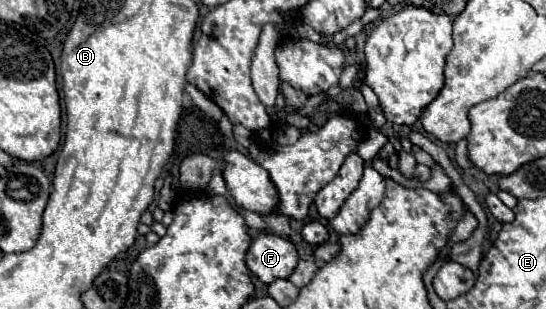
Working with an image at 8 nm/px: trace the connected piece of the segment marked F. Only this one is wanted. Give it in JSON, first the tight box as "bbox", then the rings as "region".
{"bbox":[245,233,299,285],"region":[[[261,233],[253,237],[245,255],[249,271],[267,285],[275,279],[287,279],[297,267],[297,261],[299,255],[293,243],[271,233]]]}

